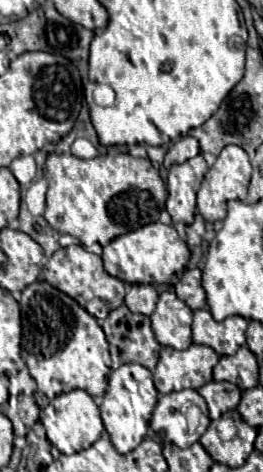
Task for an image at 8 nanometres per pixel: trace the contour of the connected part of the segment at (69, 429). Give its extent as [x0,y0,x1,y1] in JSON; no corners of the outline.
[41,389,103,455]

